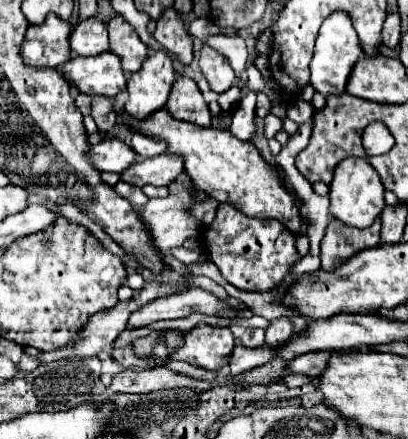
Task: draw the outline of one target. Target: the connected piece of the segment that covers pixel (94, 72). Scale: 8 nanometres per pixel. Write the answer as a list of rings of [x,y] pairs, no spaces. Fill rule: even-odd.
[[[101,52],[101,56],[91,58],[77,56],[63,64],[63,76],[85,94],[101,94],[109,98],[123,92],[127,84],[121,58],[113,52]]]

